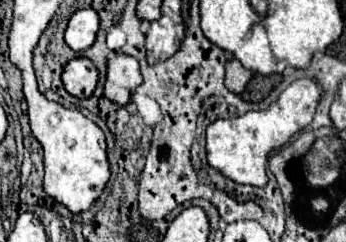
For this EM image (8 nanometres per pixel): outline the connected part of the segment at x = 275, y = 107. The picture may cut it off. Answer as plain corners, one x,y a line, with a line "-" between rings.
302,77
292,81
276,101
272,101
262,111
248,111
234,119
216,119
206,129
206,159
212,169
222,173
240,185
266,187
268,175
266,165
270,155
292,139
298,131
310,125
318,101
322,99
324,89
316,77

